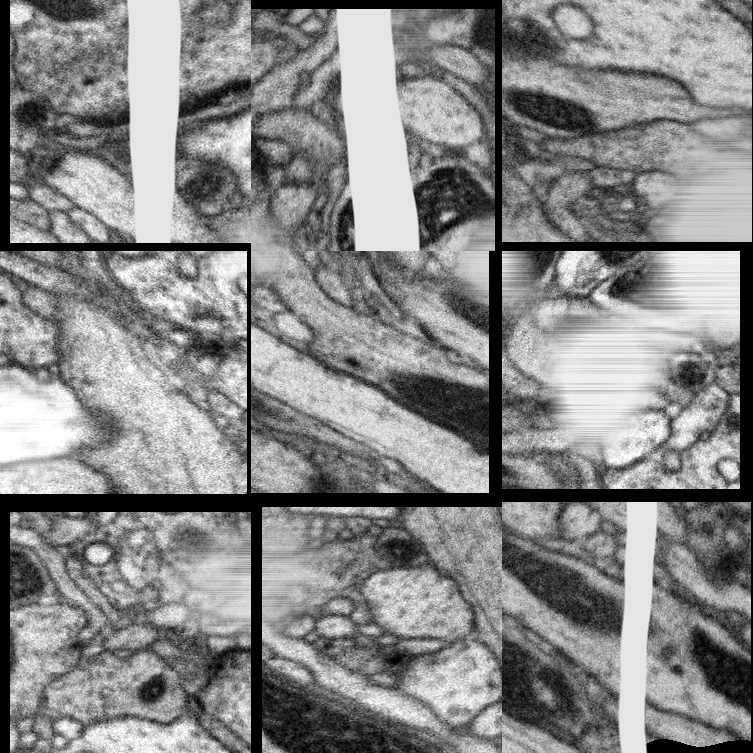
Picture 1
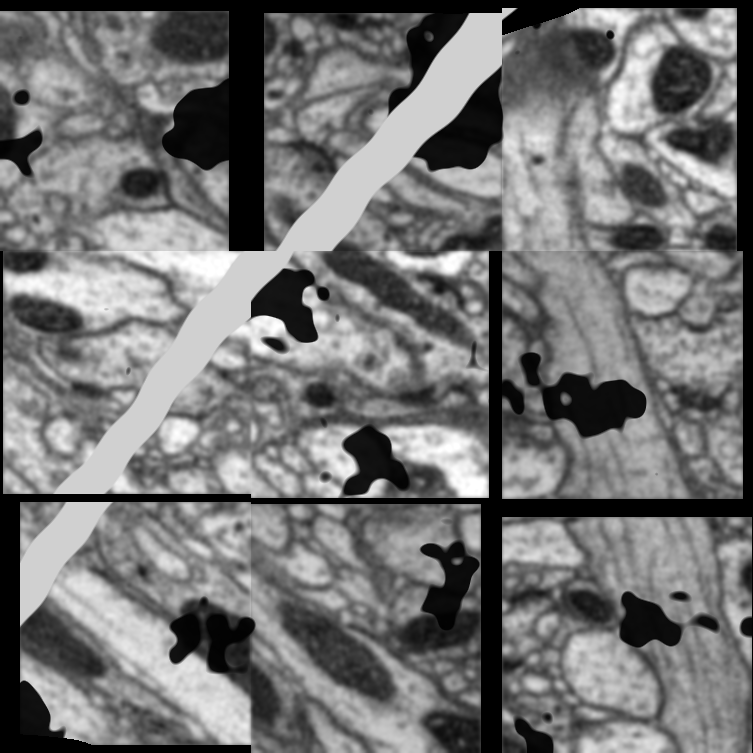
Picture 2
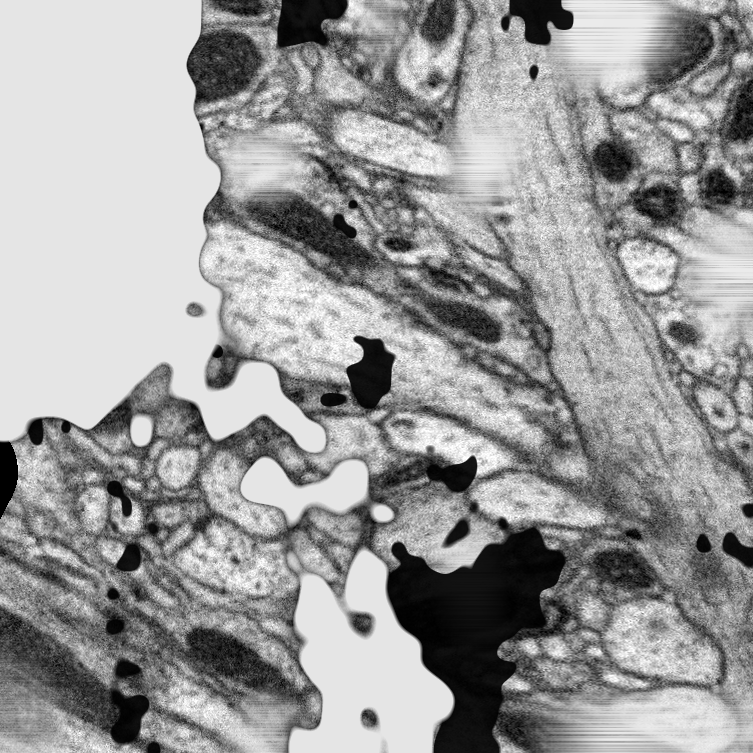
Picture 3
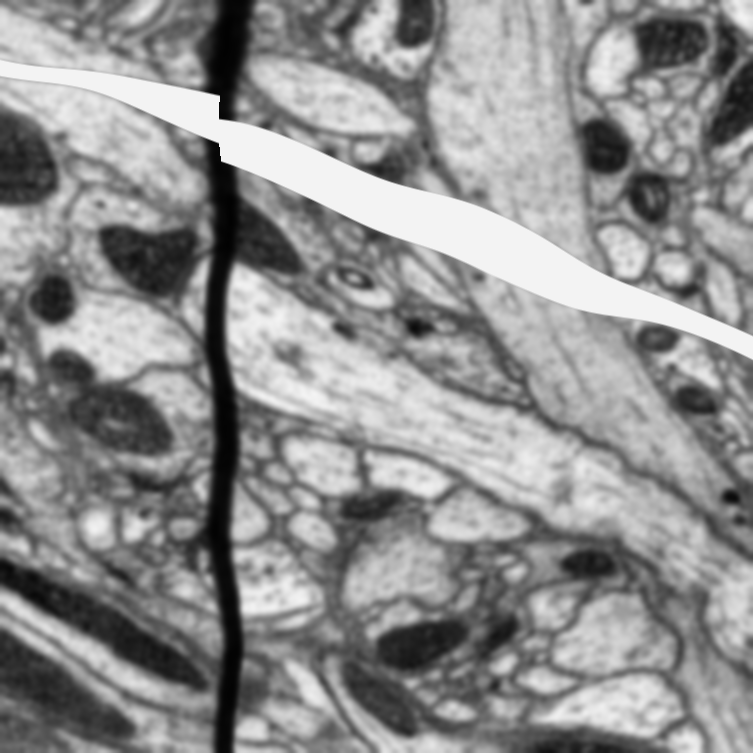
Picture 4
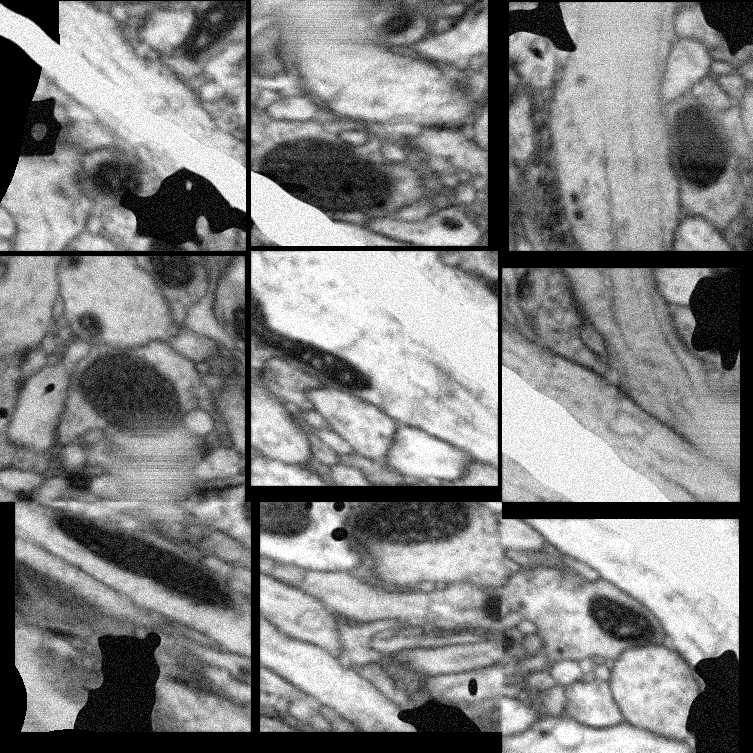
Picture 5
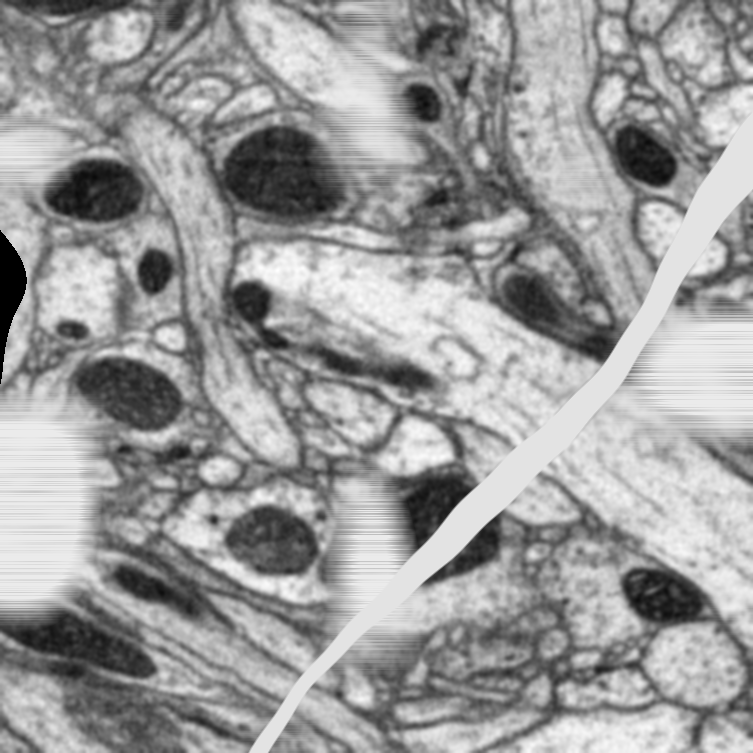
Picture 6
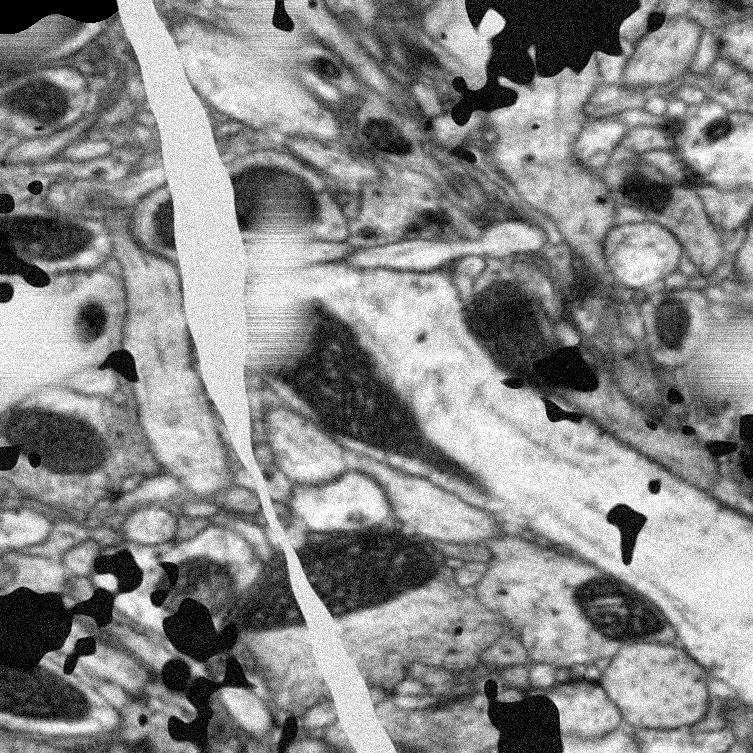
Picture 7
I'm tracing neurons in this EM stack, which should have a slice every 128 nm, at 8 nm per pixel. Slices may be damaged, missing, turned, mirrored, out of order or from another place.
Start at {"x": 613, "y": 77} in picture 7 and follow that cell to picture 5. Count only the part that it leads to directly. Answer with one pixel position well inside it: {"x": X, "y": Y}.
{"x": 697, "y": 22}

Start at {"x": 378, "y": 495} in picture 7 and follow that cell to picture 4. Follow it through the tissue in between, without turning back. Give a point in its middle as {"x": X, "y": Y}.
{"x": 393, "y": 471}

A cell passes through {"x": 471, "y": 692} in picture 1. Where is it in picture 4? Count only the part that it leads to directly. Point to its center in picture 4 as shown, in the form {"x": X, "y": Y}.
{"x": 634, "y": 703}

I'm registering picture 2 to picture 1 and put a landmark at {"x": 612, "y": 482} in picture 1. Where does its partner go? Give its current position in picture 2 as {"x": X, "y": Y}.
{"x": 633, "y": 324}

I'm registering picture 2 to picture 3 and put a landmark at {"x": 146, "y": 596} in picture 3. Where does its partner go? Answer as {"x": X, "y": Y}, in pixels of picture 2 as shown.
{"x": 140, "y": 557}

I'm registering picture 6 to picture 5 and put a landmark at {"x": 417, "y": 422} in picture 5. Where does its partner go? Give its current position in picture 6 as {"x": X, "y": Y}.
{"x": 429, "y": 406}

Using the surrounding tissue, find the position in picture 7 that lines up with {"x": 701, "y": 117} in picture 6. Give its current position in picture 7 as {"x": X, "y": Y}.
{"x": 722, "y": 145}

